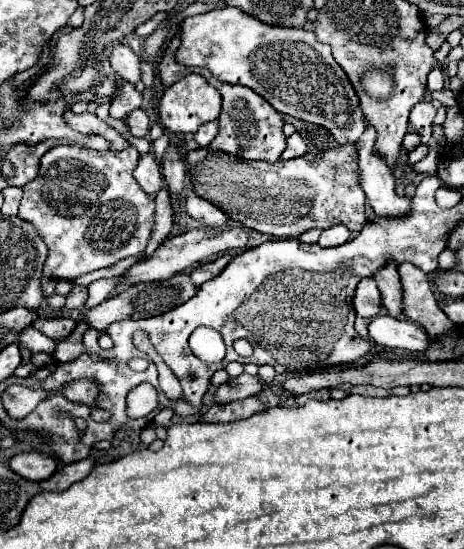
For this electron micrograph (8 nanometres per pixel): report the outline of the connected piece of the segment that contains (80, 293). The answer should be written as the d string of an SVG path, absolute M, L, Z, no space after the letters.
M73 286L73 290L69 292L67 296L67 308L75 310L75 308L81 308L87 300L87 288L85 286Z

